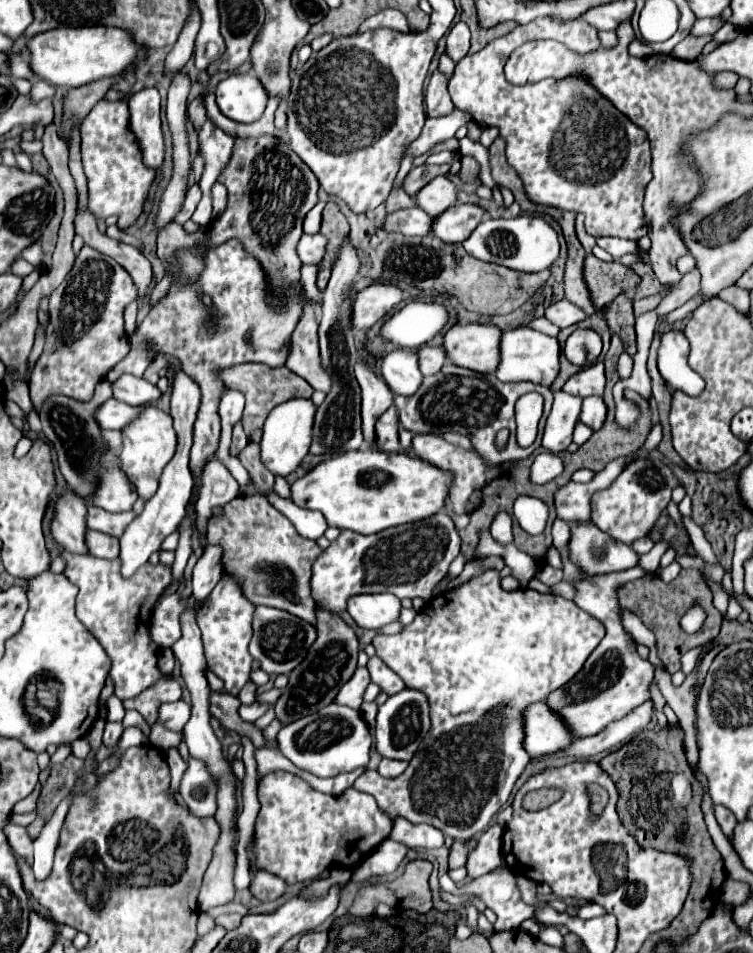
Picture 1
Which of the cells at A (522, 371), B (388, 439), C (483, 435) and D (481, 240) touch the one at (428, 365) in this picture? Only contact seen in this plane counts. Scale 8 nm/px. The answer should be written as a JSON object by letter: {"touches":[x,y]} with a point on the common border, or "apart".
{"A":"apart","B":"apart","C":{"touches":[438,371]},"D":"apart"}

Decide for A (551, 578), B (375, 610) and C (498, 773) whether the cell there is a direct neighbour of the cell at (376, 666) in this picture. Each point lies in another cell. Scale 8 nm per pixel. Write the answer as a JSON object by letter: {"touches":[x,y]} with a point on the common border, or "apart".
{"A":"apart","B":"apart","C":{"touches":[391,669]}}

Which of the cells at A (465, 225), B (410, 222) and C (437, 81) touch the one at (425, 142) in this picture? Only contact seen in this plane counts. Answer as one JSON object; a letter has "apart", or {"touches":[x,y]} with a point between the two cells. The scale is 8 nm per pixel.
{"A":"apart","B":"apart","C":{"touches":[441,115]}}

